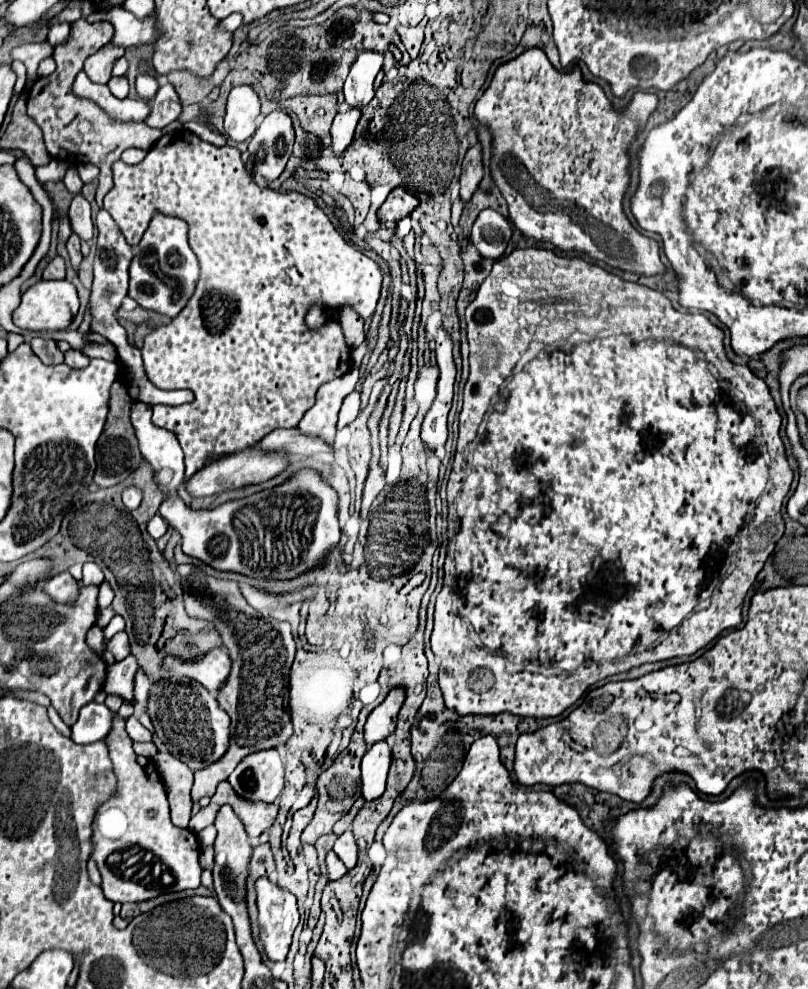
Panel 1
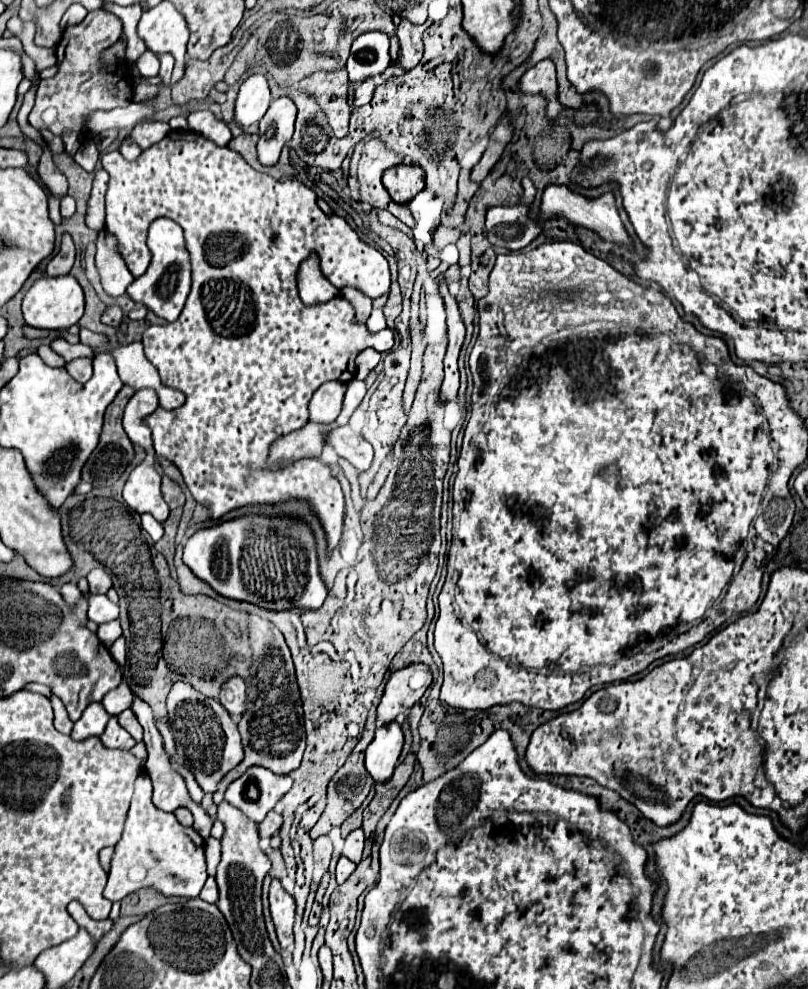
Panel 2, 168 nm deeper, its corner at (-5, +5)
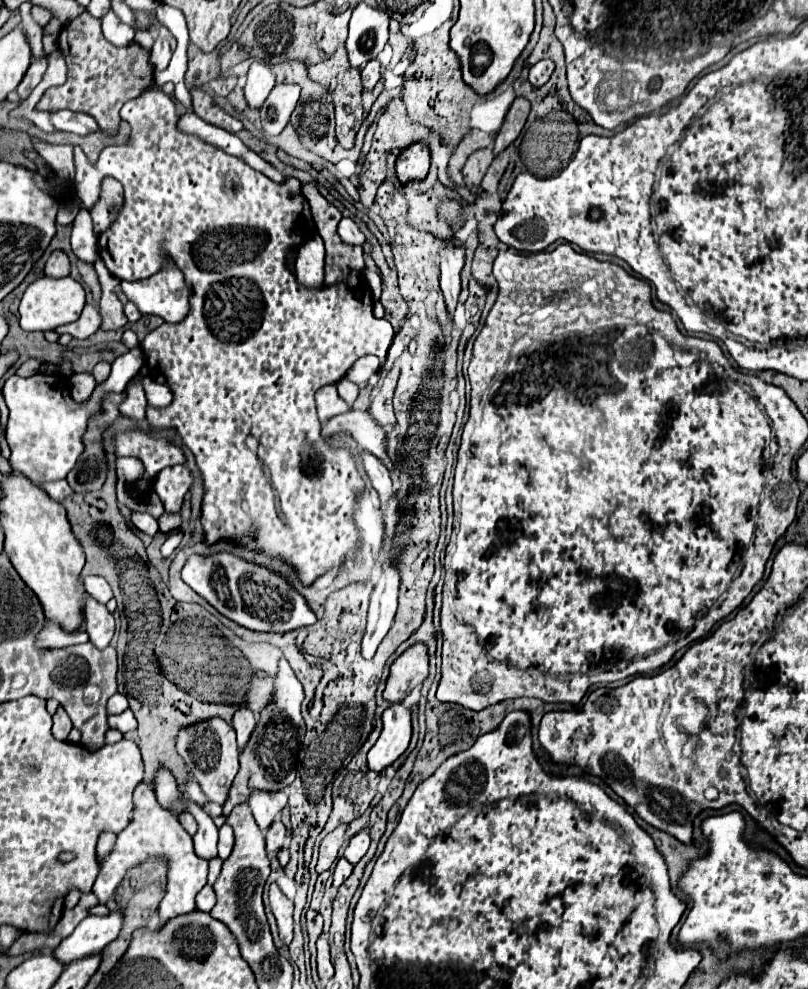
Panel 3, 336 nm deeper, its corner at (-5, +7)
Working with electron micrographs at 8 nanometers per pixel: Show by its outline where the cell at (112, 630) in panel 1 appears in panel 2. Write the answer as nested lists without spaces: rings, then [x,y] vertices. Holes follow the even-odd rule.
[[[116,619],[112,622],[99,625],[96,634],[102,643],[112,645],[122,635],[119,620]]]

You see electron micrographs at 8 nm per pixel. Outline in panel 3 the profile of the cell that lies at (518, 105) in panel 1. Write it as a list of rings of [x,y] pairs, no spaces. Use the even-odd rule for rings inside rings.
[[[540,60],[540,62],[536,62],[530,68],[530,76],[528,76],[530,84],[534,88],[542,88],[548,82],[548,78],[552,76],[552,70],[554,70],[554,62],[552,60]]]

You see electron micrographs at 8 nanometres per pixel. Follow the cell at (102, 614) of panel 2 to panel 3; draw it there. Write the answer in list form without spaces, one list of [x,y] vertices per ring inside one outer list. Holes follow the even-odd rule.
[[[88,596],[86,602],[86,632],[90,642],[98,648],[106,648],[114,634],[114,616],[92,596]]]

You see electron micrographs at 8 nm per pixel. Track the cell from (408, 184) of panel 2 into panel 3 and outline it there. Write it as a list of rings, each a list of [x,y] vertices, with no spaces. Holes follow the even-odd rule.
[[[414,142],[404,148],[396,160],[396,174],[402,184],[426,178],[430,168],[430,148],[424,142]]]

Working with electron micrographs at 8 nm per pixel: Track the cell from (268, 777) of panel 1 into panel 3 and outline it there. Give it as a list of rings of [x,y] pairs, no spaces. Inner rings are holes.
[[[254,792],[248,798],[248,806],[254,814],[254,820],[262,832],[270,828],[270,824],[276,820],[278,812],[286,806],[286,794],[284,792]]]

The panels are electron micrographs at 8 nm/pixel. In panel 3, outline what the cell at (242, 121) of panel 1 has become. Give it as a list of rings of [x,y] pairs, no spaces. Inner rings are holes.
[[[254,62],[250,66],[250,72],[248,72],[248,82],[244,86],[244,94],[246,94],[246,102],[252,106],[252,108],[260,108],[262,102],[268,98],[270,90],[274,88],[274,74],[270,70],[268,64],[262,64],[262,62]]]

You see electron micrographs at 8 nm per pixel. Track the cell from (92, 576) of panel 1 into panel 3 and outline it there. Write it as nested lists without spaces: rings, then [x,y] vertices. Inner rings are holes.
[[[86,576],[84,578],[84,588],[100,604],[106,604],[112,598],[110,584],[102,576]]]

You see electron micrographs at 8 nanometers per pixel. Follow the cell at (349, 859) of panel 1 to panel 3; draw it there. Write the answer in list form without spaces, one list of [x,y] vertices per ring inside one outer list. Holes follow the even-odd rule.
[[[358,832],[358,834],[350,840],[348,848],[344,850],[344,858],[346,858],[350,864],[356,864],[356,862],[360,862],[360,858],[366,854],[368,846],[370,846],[370,836],[368,836],[368,832]]]

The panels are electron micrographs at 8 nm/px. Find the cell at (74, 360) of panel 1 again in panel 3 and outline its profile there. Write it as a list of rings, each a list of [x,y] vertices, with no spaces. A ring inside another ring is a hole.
[[[74,374],[70,378],[70,394],[78,404],[86,402],[92,396],[94,388],[96,388],[96,382],[92,374]]]

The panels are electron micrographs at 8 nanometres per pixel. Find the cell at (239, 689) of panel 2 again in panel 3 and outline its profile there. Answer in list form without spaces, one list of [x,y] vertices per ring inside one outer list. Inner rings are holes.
[[[244,706],[240,708],[234,718],[232,718],[232,726],[236,730],[236,736],[238,736],[238,748],[242,752],[242,748],[246,746],[246,742],[250,740],[250,732],[254,732],[254,724],[256,724],[256,718],[254,714]]]

